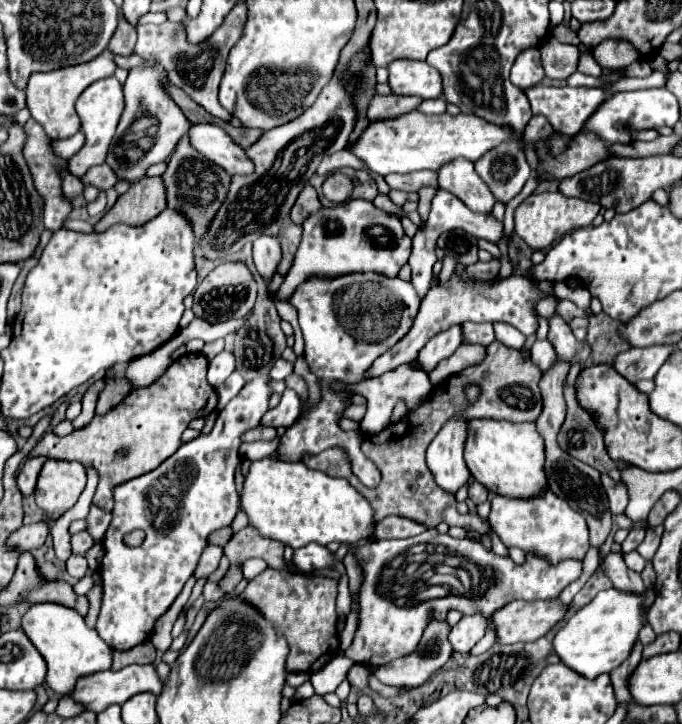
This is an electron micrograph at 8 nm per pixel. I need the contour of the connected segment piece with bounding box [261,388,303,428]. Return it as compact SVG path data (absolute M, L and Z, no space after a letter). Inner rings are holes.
M287 388L287 390L283 392L283 398L281 398L279 406L273 408L273 410L269 410L269 412L263 416L261 424L273 426L273 428L279 428L279 426L289 428L289 426L299 418L301 406L303 406L301 396L299 396L295 390Z

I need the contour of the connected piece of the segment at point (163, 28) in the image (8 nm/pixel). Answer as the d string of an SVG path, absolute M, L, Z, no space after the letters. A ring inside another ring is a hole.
M237 2L235 8L225 16L223 24L215 30L215 34L199 44L187 42L185 26L181 22L165 22L159 26L141 24L141 26L137 26L135 52L143 60L159 60L159 64L163 64L163 68L167 70L171 84L175 84L177 88L183 88L183 92L187 92L187 96L191 96L191 100L195 100L201 108L205 108L215 118L231 122L233 116L219 104L217 90L219 90L219 82L221 82L221 76L225 70L225 60L229 56L229 50L235 46L235 40L241 38L245 20L247 20L245 2Z

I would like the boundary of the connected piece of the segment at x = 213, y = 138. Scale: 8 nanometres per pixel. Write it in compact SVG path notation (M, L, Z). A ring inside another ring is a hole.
M197 124L197 126L191 126L189 128L189 144L197 152L201 152L207 160L211 160L213 164L219 164L227 174L249 174L249 172L253 172L253 164L245 156L245 150L241 146L237 146L229 138L229 134L223 128L215 126L215 124Z

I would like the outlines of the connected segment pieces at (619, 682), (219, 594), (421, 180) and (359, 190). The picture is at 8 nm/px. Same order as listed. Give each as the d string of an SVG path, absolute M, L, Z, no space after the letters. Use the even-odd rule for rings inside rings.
M637 640L635 642L635 648L631 650L631 656L611 672L611 682L613 682L613 688L615 688L615 696L619 698L617 702L627 702L631 700L631 694L627 690L627 678L633 674L633 670L637 668L637 664L641 662L641 650L643 650L643 644Z
M215 580L215 582L207 582L205 584L205 590L203 590L203 596L205 596L205 600L211 600L211 602L219 602L221 598L223 598L223 590L219 588L219 580Z
M409 172L409 174L391 174L385 176L385 182L389 184L389 188L397 188L403 192L417 192L421 186L433 186L437 188L437 180L435 180L435 172Z
M363 172L363 184L355 184L353 196L355 196L355 198L373 200L373 198L377 196L377 182L375 182L367 172Z

